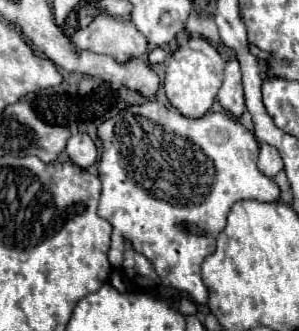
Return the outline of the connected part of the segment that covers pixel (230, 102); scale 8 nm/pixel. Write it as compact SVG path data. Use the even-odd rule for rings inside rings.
M231 59L225 65L225 77L223 77L223 85L219 89L217 101L223 105L223 109L235 117L241 117L245 111L245 103L243 103L243 87L241 87L241 69L239 69L239 61Z

